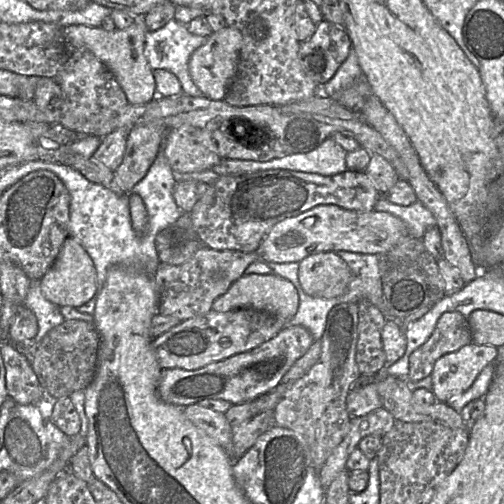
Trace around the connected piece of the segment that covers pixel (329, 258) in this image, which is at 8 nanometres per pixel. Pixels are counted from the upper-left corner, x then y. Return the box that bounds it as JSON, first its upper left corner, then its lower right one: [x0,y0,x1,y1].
[299,252,352,297]

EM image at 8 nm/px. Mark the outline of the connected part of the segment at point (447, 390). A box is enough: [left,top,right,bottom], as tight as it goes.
[430,343,498,402]

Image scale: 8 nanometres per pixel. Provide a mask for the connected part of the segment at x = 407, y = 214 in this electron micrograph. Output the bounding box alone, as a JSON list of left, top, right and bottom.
[374,198,436,240]

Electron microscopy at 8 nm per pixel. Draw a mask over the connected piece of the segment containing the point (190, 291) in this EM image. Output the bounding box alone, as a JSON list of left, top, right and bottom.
[154,246,261,321]

